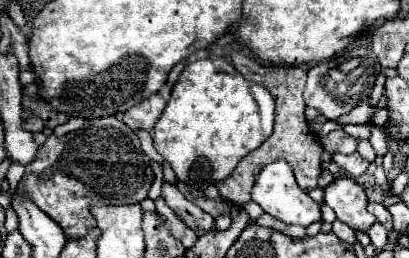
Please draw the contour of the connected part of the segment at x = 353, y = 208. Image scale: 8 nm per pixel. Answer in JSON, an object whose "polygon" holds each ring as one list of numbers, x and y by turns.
{"polygon":[[351,177,335,179,325,187,325,203,335,211,337,219,355,231,367,231,377,219,367,211,367,195]]}

